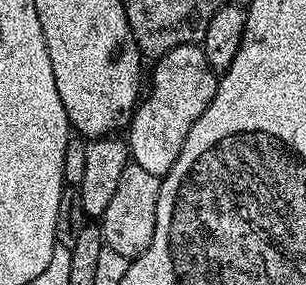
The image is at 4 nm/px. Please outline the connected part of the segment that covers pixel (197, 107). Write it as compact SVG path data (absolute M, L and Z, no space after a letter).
M200 44L184 45L175 47L167 51L167 55L156 58L153 69L153 82L148 82L147 92L143 100L133 110L133 120L127 126L127 144L132 164L143 167L143 171L149 172L150 175L162 178L171 171L175 159L179 159L179 151L183 151L183 143L195 127L199 115L207 111L211 99L217 93L218 74L213 72L211 66L207 63L207 55Z

